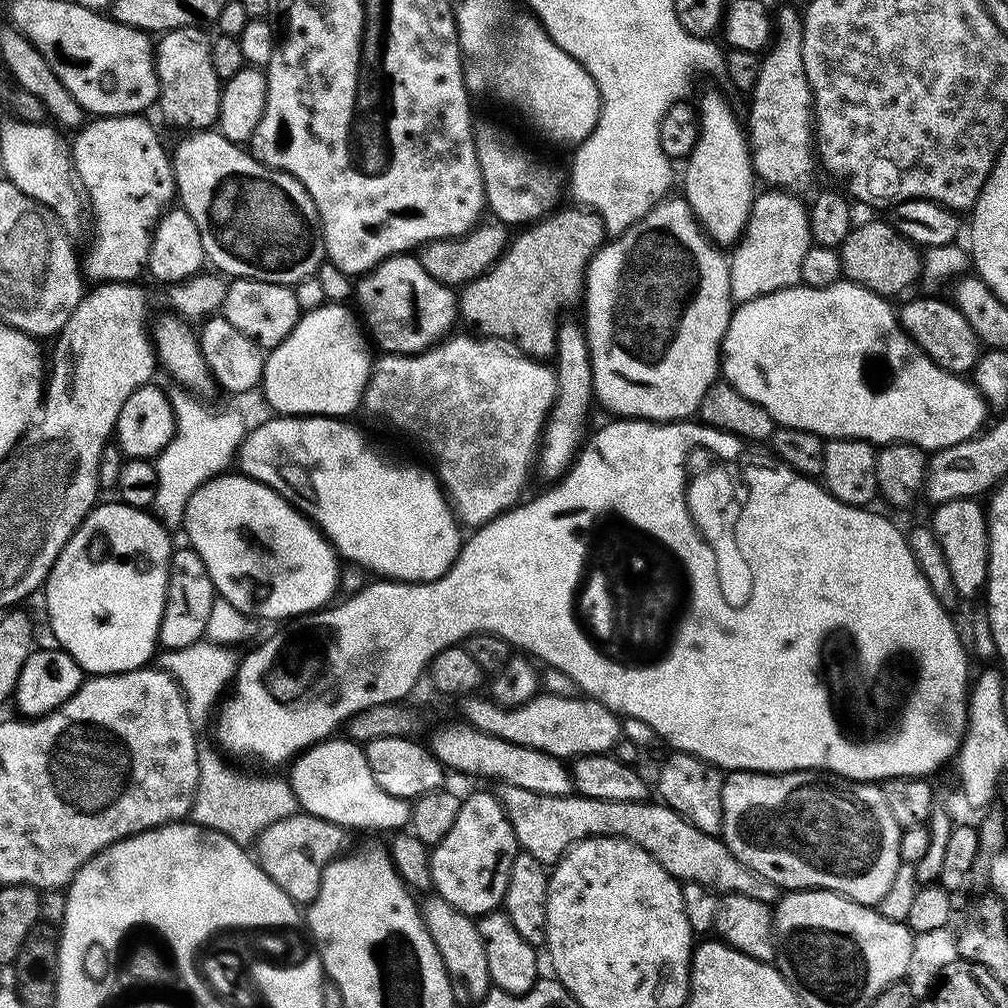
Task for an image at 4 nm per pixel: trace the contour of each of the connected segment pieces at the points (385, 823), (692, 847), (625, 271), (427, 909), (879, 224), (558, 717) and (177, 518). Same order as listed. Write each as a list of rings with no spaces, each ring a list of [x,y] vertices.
[[[329,738],[315,744],[313,748],[301,752],[291,761],[292,776],[290,783],[296,795],[297,805],[311,816],[326,818],[330,822],[340,824],[349,830],[355,828],[392,828],[404,830],[409,827],[412,819],[412,805],[409,801],[399,800],[396,796],[386,794],[378,782],[374,782],[374,774],[370,774],[370,762],[366,762],[366,754],[361,745],[347,739]]]
[[[500,784],[498,795],[501,806],[510,818],[510,826],[514,826],[517,845],[523,851],[534,854],[534,858],[538,858],[538,862],[542,862],[545,866],[555,865],[556,861],[561,860],[564,853],[580,840],[591,836],[621,836],[642,846],[642,850],[646,850],[646,854],[655,858],[678,881],[701,884],[717,894],[734,892],[746,894],[746,898],[758,898],[758,902],[769,906],[775,905],[782,895],[782,889],[774,882],[770,882],[770,878],[762,878],[762,874],[758,874],[758,870],[750,870],[750,866],[738,862],[738,858],[734,858],[734,854],[724,845],[720,836],[711,836],[698,830],[698,826],[683,820],[676,811],[663,802],[655,802],[656,804],[652,804],[653,802],[648,800],[610,802],[602,798],[590,798],[579,794],[551,796],[550,794],[534,794],[534,790],[522,790],[522,786],[510,786],[509,784]]]
[[[672,194],[660,200],[638,222],[631,224],[625,232],[613,235],[611,239],[600,245],[592,254],[584,278],[582,305],[584,304],[584,320],[582,327],[588,333],[588,349],[590,350],[590,366],[592,367],[592,390],[594,400],[616,418],[639,418],[653,422],[684,422],[695,417],[700,411],[702,397],[706,390],[718,379],[722,368],[722,345],[728,323],[734,311],[734,301],[730,290],[729,257],[724,256],[719,247],[708,239],[707,232],[696,221],[692,207],[683,195]]]
[[[428,895],[422,900],[424,925],[430,938],[434,938],[434,946],[446,966],[452,999],[457,1005],[479,1006],[488,996],[488,989],[493,987],[493,983],[490,978],[490,962],[486,962],[486,946],[482,946],[482,934],[478,934],[478,923],[473,917],[462,914],[462,910],[454,910],[454,906],[450,906],[450,902],[441,896]]]
[[[887,219],[857,223],[850,230],[850,234],[846,234],[838,251],[843,279],[885,298],[893,298],[899,292],[906,291],[922,276],[921,249],[902,238],[902,234],[898,234],[898,230],[894,230],[894,226]]]
[[[476,694],[465,699],[463,704],[463,719],[479,732],[514,742],[516,745],[540,749],[563,760],[609,753],[622,737],[621,717],[617,713],[599,700],[581,698],[579,695],[562,698],[538,694],[521,708],[504,708],[495,700],[483,700],[480,694]]]
[[[187,390],[173,391],[170,396],[172,412],[176,415],[176,432],[172,440],[155,457],[158,474],[158,494],[154,505],[155,515],[169,530],[181,527],[188,499],[206,481],[219,476],[236,458],[236,451],[244,440],[246,425],[232,408],[211,408],[203,404],[199,395]]]

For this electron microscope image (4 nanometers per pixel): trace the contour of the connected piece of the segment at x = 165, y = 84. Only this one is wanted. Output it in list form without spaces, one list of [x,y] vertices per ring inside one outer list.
[[[203,27],[175,28],[163,33],[155,41],[156,77],[160,83],[158,108],[164,111],[164,116],[172,124],[184,128],[180,130],[208,130],[220,119],[220,90],[222,81],[215,73],[212,59],[213,37],[207,36]]]

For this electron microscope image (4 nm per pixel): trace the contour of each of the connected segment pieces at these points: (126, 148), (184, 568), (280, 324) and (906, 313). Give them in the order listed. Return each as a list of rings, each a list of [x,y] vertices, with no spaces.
[[[144,114],[92,118],[75,133],[76,140],[71,141],[72,167],[86,193],[90,228],[92,224],[92,245],[82,256],[82,272],[89,281],[139,281],[148,266],[156,223],[176,196],[169,149],[164,149],[148,118]]]
[[[191,546],[183,547],[177,547],[173,551],[168,566],[166,602],[162,610],[160,638],[158,641],[159,647],[164,650],[185,648],[205,639],[210,610],[217,597],[214,582],[206,570],[206,562],[202,562],[202,558],[198,558],[198,554]]]
[[[233,279],[228,284],[222,305],[222,315],[234,330],[246,334],[246,338],[260,345],[261,349],[276,348],[294,330],[302,311],[295,291],[289,285],[257,280]]]
[[[920,296],[917,300],[908,300],[904,305],[899,305],[900,327],[914,341],[916,347],[921,348],[942,370],[957,374],[971,373],[982,355],[981,340],[955,304],[944,300],[939,300],[936,296]]]

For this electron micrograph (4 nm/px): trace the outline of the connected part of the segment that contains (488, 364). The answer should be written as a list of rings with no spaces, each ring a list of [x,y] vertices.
[[[468,334],[472,336],[456,335],[449,335],[443,342],[433,344],[425,352],[414,352],[411,356],[381,355],[372,365],[372,373],[364,391],[362,408],[363,411],[368,411],[370,415],[385,420],[390,427],[397,428],[398,431],[405,432],[408,436],[413,436],[428,451],[429,458],[436,463],[434,475],[440,481],[440,486],[444,489],[452,505],[452,511],[456,513],[457,521],[464,526],[467,526],[467,524],[483,526],[488,521],[493,520],[495,516],[499,516],[501,512],[508,511],[521,499],[520,491],[523,490],[524,483],[528,480],[528,471],[533,471],[536,463],[540,437],[544,435],[544,424],[548,421],[548,411],[556,401],[556,374],[549,365],[548,368],[544,365],[547,363],[543,359],[526,356],[513,347],[511,343],[503,340],[481,338],[476,334]]]

